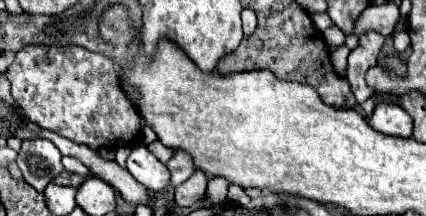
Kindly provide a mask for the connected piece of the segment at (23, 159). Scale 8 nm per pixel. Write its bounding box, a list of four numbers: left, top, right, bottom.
[18,138,64,192]

